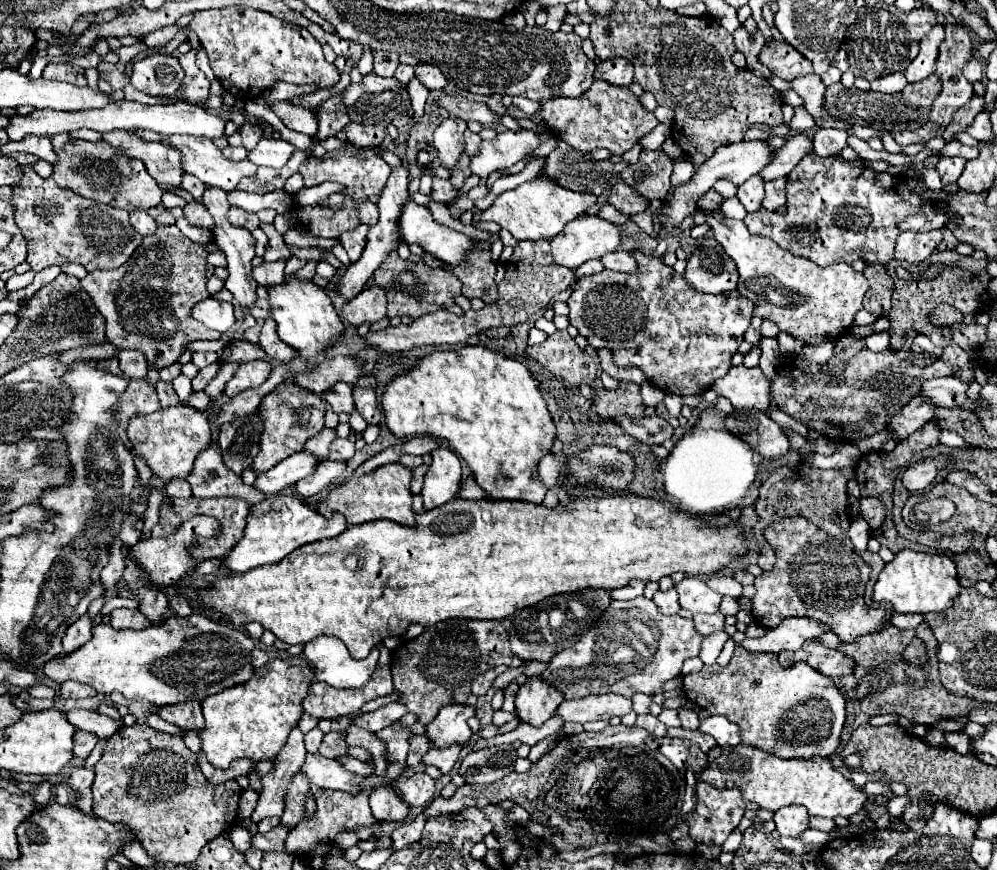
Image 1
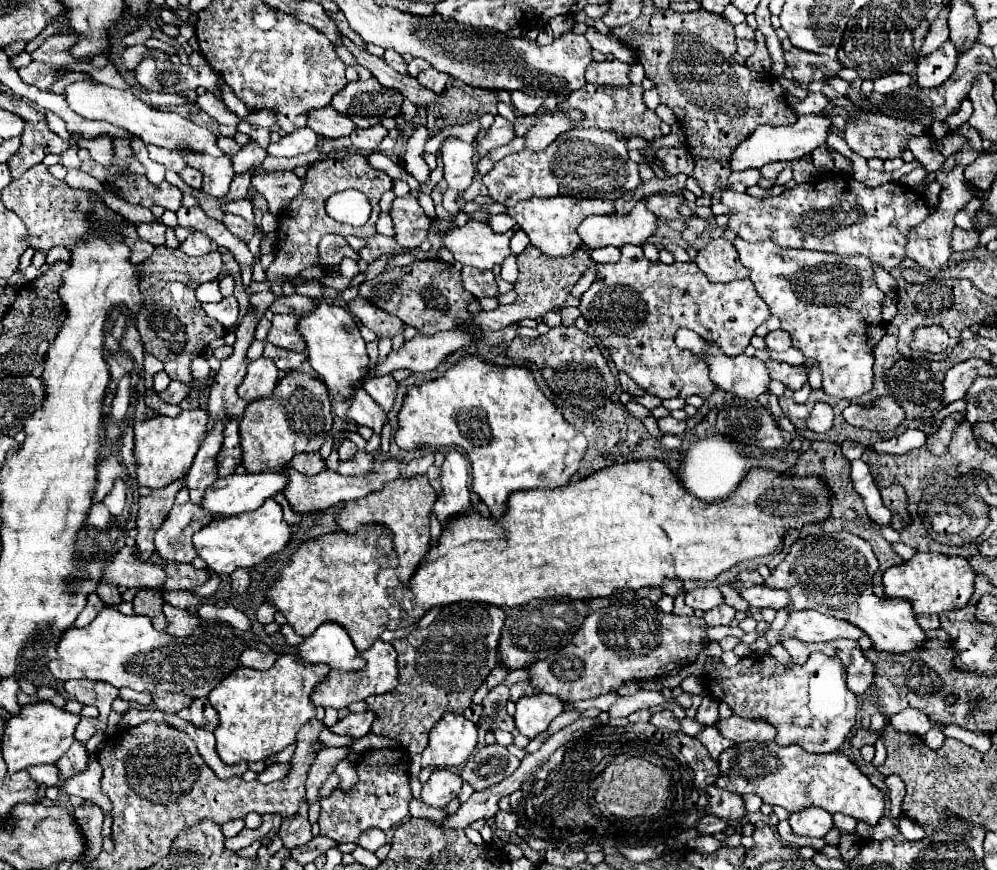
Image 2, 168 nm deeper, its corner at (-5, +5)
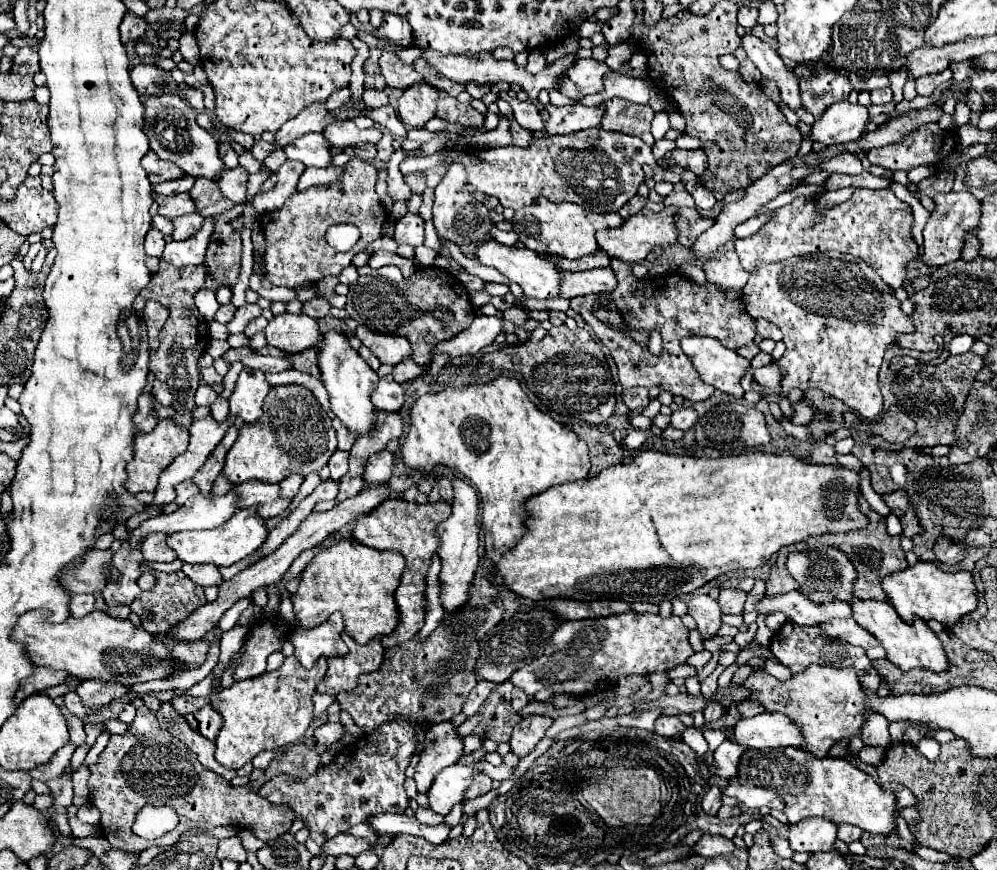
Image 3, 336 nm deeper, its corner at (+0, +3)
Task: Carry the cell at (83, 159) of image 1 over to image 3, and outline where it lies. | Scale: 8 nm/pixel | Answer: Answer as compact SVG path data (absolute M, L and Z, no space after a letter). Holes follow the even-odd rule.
M177 193L177 195L155 195L157 203L159 203L159 215L167 217L167 219L175 219L187 213L195 213L197 207L193 203L193 199L189 197L189 193Z

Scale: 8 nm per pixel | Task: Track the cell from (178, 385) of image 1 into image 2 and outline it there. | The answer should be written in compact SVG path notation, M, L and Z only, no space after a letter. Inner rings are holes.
M196 357L196 359L192 361L192 377L194 377L194 379L202 379L202 377L208 377L208 373L210 373L208 361L202 359L202 357Z

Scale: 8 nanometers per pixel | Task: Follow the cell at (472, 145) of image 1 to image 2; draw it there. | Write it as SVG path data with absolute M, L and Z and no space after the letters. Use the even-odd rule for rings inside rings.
M500 115L494 117L492 127L490 127L490 129L486 131L486 135L476 143L478 155L480 155L480 157L488 155L492 149L496 149L496 147L500 147L500 145L506 145L512 137L514 137L514 127L512 127L512 123L506 121L506 119L502 119Z

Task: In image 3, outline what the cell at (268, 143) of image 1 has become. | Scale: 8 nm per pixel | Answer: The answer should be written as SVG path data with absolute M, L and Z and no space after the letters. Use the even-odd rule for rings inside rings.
M307 133L299 139L295 139L293 143L289 143L283 151L287 155L287 159L297 159L305 165L313 165L313 167L329 167L333 161L331 155L333 145L325 139L323 133Z

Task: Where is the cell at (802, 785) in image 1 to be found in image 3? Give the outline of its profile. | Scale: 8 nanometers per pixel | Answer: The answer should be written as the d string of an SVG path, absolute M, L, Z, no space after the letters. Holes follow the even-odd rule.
M795 747L779 751L745 751L737 779L731 779L723 793L735 797L745 807L779 809L787 815L789 825L805 817L823 817L835 825L847 823L861 827L867 833L893 835L897 831L897 799L891 789L881 789L867 773L845 759L817 759L809 751Z

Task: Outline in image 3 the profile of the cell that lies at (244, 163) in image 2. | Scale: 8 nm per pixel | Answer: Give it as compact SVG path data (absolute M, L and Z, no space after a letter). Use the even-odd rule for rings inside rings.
M243 167L227 169L221 173L217 185L223 191L225 197L229 197L235 203L245 203L245 191L247 191L247 177L249 173Z

